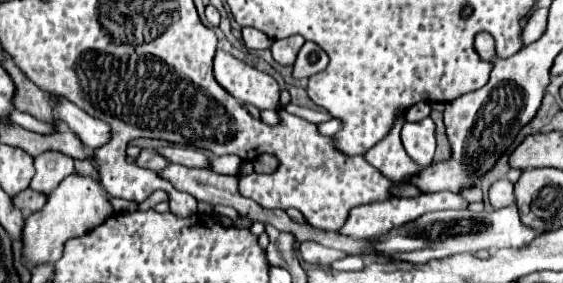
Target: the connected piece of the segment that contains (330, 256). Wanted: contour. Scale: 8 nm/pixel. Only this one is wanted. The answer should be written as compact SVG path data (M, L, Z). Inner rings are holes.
M311 241L299 243L299 251L307 263L313 263L319 267L331 267L331 263L345 257L345 253L341 253L341 251L333 251L333 249L327 249L327 247L323 247L319 243L311 243Z

